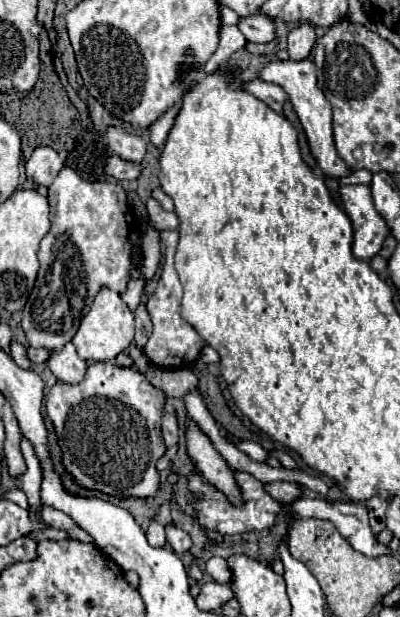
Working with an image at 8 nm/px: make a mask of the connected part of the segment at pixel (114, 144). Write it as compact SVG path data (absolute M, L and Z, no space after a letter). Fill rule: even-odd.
M109 128L107 130L107 142L109 142L109 148L121 158L121 160L127 160L127 162L135 162L139 164L147 152L147 144L143 142L141 136L137 134L129 134L129 132L123 132L119 128Z

